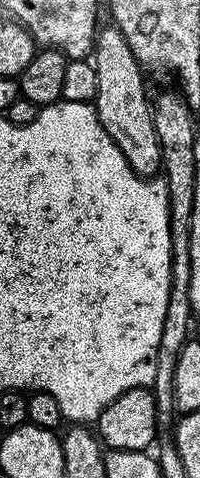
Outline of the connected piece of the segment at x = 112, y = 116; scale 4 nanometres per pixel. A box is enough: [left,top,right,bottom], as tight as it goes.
[93,28,162,178]

